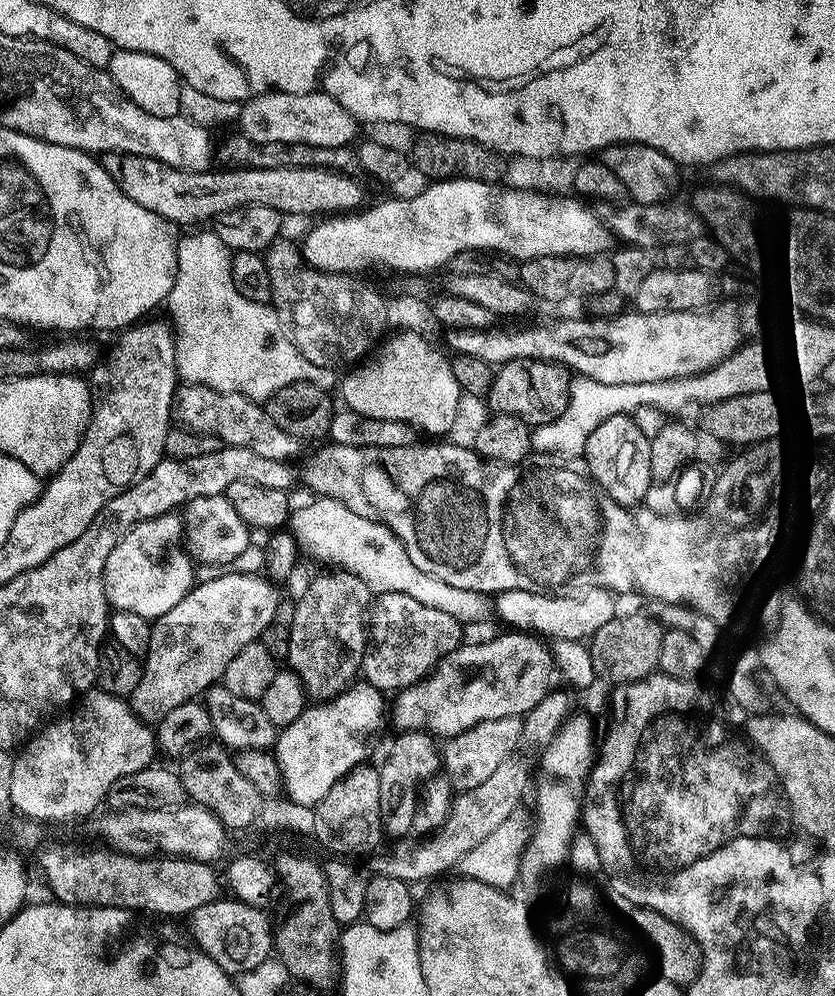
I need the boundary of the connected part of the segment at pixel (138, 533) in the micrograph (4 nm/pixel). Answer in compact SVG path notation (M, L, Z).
M167 512L164 516L136 524L124 535L122 542L118 542L114 550L110 550L110 558L106 558L104 593L108 599L109 609L138 614L144 620L151 622L166 614L166 610L178 606L182 598L186 598L188 591L194 587L194 579L192 580L194 561L182 543L182 535L182 520L176 512Z

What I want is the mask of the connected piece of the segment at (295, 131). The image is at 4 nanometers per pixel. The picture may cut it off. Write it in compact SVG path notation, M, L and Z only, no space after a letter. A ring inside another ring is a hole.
M264 92L243 101L238 125L244 131L243 139L255 145L268 142L306 143L310 146L346 147L353 143L358 121L350 115L330 94L307 92Z

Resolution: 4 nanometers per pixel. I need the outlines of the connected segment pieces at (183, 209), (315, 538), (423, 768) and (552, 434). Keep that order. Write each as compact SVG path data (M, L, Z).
M129 152L103 153L102 163L122 194L126 194L126 198L134 198L134 202L138 202L138 206L146 206L146 210L154 210L154 214L158 214L172 226L196 226L199 225L196 224L199 220L208 222L226 210L241 208L247 204L270 206L289 217L312 216L315 212L342 214L347 210L359 209L360 199L364 196L359 179L332 172L330 169L237 166L238 168L228 168L225 172L187 172L181 168L166 166L154 158Z
M321 496L312 498L309 504L301 508L293 507L290 512L290 531L297 549L303 555L305 552L312 560L321 560L341 572L362 578L369 593L410 594L410 598L422 602L422 606L431 606L434 610L442 610L442 614L450 614L450 618L457 620L461 626L493 619L494 608L485 593L458 590L458 586L450 586L430 574L422 574L422 570L410 562L410 554L406 554L402 542L385 524L362 518L362 514L354 514L354 510L346 510L342 502Z
M400 732L397 740L388 748L384 761L378 764L380 781L378 798L380 799L380 823L383 831L392 838L404 838L413 831L416 798L421 791L420 780L432 776L442 768L442 756L438 744L426 732Z
M576 376L569 381L569 400L566 410L556 420L535 427L535 432L544 432L544 456L553 454L579 453L586 438L606 418L635 413L640 405L650 405L652 400L644 400L646 383L600 383L584 376Z

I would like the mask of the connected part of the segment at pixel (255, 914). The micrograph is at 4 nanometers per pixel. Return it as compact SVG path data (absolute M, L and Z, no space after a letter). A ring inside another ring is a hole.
M221 898L210 902L206 906L198 906L186 918L188 932L192 935L191 943L205 952L210 959L218 962L222 971L229 974L239 974L246 970L254 970L254 966L262 966L264 960L269 959L274 952L274 924L268 921L267 911L243 904L235 898Z

